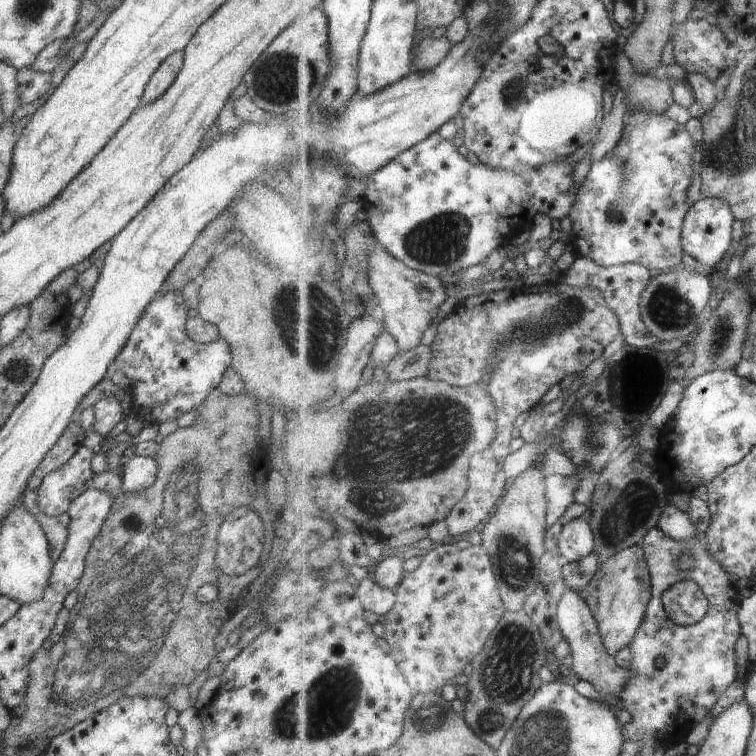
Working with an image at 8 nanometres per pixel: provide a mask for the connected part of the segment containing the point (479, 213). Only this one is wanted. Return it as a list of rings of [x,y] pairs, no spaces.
[[[435,132],[368,178],[365,195],[368,200],[368,222],[380,244],[413,269],[437,277],[458,275],[466,268],[486,262],[486,258],[498,248],[511,246],[512,240],[532,225],[536,214],[560,221],[566,216],[570,217],[580,190],[572,172],[574,166],[568,158],[516,174],[482,162],[474,164],[460,154],[452,140]]]

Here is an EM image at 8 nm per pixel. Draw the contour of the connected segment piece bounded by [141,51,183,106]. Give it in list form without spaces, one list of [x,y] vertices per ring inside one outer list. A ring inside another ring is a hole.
[[[178,51],[168,56],[148,81],[141,98],[141,106],[154,102],[157,98],[160,98],[160,96],[168,90],[172,82],[174,82],[182,65],[183,51]]]

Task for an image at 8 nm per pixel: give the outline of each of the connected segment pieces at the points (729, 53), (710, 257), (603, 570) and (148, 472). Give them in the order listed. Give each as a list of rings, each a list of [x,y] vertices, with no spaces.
[[[689,17],[677,26],[675,40],[673,42],[674,54],[677,63],[682,65],[690,73],[702,73],[710,77],[714,82],[722,72],[734,69],[738,66],[740,56],[740,44],[730,42],[730,38],[720,30],[718,25],[710,24],[706,19]]]
[[[701,197],[687,214],[683,226],[683,245],[688,254],[692,255],[702,266],[717,268],[720,262],[726,258],[728,250],[732,248],[734,240],[734,222],[737,216],[734,214],[728,201],[720,197]]]
[[[640,544],[620,551],[610,560],[600,563],[593,579],[583,588],[580,596],[588,602],[598,620],[598,628],[608,654],[617,656],[636,640],[636,635],[647,618],[653,597],[653,576],[645,545]]]
[[[128,455],[123,464],[123,492],[137,495],[151,487],[157,477],[157,462],[153,457]]]

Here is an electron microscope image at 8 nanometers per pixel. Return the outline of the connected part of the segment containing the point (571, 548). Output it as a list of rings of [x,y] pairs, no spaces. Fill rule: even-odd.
[[[581,516],[569,522],[563,528],[560,542],[561,554],[570,562],[580,562],[590,556],[597,543],[591,521]]]

